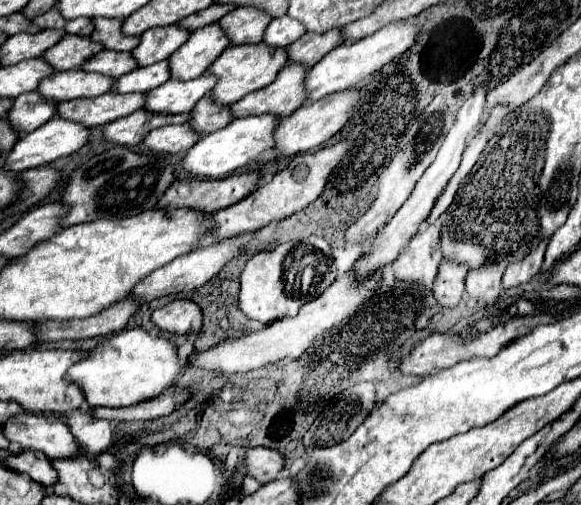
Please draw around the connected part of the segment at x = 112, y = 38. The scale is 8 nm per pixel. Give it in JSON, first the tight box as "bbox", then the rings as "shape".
{"bbox":[91,17,141,51],"shape":[[[99,17],[99,21],[95,21],[95,31],[91,33],[91,39],[103,43],[105,49],[133,51],[139,45],[141,37],[123,35],[121,25],[123,25],[123,21],[107,21],[107,19]]]}

